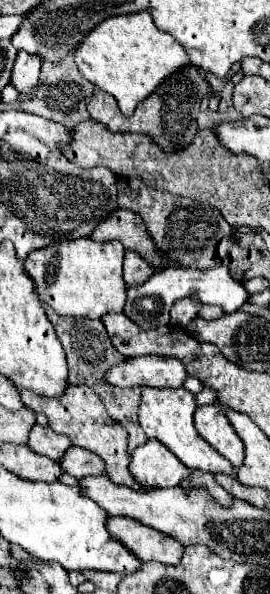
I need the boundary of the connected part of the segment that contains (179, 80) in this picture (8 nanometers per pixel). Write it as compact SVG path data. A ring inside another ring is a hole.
M189 64L181 70L177 70L175 74L171 74L165 82L161 82L161 86L149 96L145 98L135 114L131 118L125 118L123 112L117 108L117 102L113 100L113 96L109 96L107 92L95 90L87 110L91 114L91 118L95 122L105 124L109 130L113 132L139 132L139 134L151 134L153 140L167 152L171 150L183 150L189 146L189 142L193 140L195 132L197 132L197 114L199 114L199 106L205 94L211 92L211 86L205 80L205 74L201 68Z

